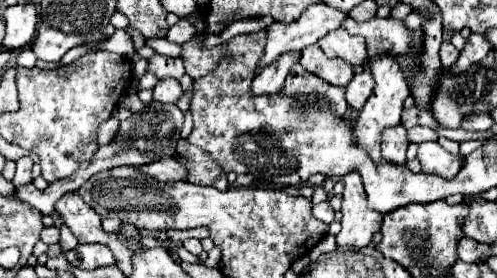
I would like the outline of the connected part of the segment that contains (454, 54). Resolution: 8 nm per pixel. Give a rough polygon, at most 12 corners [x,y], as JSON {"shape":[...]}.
{"shape":[[443,42],[439,54],[445,68],[453,66],[459,58],[451,42]]}

